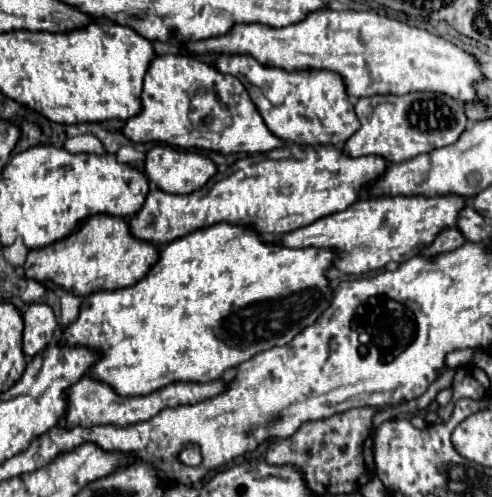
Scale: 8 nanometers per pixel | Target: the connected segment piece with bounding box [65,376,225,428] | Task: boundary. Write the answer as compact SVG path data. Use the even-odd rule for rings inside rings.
M83 376L79 382L75 382L73 386L69 386L65 390L67 394L67 410L65 410L65 428L75 428L77 424L81 424L83 428L91 428L97 424L121 424L121 426L129 426L129 424L137 424L137 422L145 422L153 416L157 416L157 412L165 410L165 408L175 408L175 406L183 406L183 404L197 404L205 398L213 398L219 392L225 390L225 382L207 382L207 384L185 384L185 382L177 382L177 384L169 384L153 394L147 396L131 396L131 398L121 398L117 396L109 386L97 382L91 376Z

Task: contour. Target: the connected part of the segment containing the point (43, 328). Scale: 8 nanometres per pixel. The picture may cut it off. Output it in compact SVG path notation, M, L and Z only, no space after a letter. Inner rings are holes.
M31 304L23 312L23 354L33 358L55 338L57 318L47 304Z

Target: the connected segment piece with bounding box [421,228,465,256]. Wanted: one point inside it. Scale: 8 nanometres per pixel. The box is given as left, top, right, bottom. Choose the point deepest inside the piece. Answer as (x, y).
(450, 239)

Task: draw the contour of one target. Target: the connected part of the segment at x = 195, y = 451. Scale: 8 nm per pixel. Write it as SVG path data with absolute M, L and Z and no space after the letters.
M187 446L183 452L181 452L181 462L185 462L187 466L199 466L201 464L201 454L199 454L199 448L195 446Z

